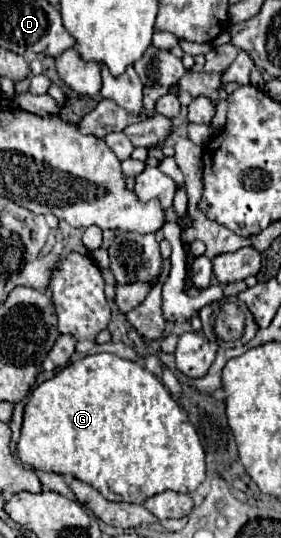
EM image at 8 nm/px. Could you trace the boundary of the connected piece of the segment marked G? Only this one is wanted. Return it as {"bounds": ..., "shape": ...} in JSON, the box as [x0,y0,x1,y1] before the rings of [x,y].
{"bounds":[17,354,205,504],"shape":[[[95,354],[75,360],[31,392],[23,414],[17,454],[23,464],[35,470],[71,474],[91,484],[111,502],[143,504],[165,490],[191,494],[205,480],[205,450],[187,412],[179,408],[149,370],[115,354]]]}

